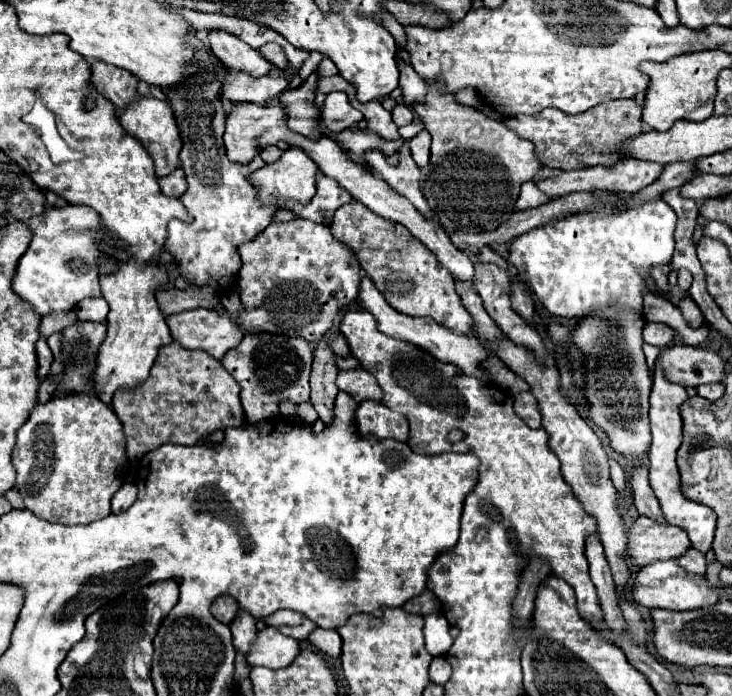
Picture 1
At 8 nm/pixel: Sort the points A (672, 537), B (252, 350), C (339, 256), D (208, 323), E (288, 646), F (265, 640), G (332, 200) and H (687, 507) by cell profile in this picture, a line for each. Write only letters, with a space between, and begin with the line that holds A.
A
B
C
D
E F
G
H

